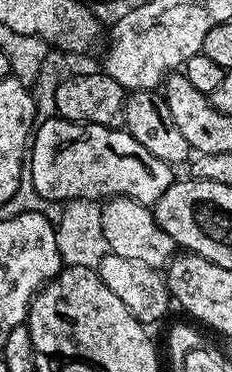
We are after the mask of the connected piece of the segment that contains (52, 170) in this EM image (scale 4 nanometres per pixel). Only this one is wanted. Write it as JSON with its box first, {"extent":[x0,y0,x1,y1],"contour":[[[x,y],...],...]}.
{"extent":[29,117,173,205],"contour":[[[58,117],[44,119],[34,128],[29,144],[29,180],[43,200],[106,201],[124,195],[138,203],[154,205],[173,182],[171,171],[172,164],[161,161],[161,157],[153,157],[153,153],[149,153],[149,149],[145,149],[145,145],[137,142],[126,129],[111,130],[101,124],[74,123]]]}

